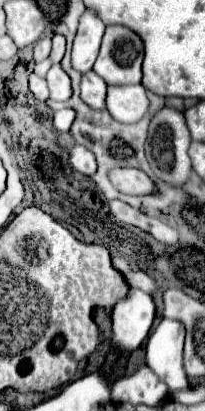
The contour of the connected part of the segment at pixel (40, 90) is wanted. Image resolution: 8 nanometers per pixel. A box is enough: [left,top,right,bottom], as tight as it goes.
[30,75,48,101]

